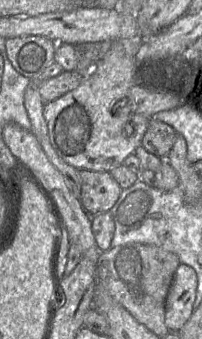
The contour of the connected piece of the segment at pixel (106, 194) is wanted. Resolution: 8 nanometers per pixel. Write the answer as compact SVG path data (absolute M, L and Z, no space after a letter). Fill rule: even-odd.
M81 169L79 177L80 202L84 210L90 216L110 211L122 190L110 173Z

